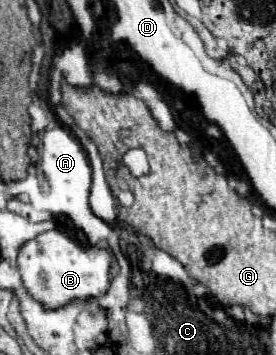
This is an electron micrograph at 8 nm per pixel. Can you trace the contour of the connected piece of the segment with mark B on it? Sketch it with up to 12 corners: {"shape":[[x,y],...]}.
{"shape":[[57,229],[21,247],[29,297],[53,311],[105,295],[111,253]]}

